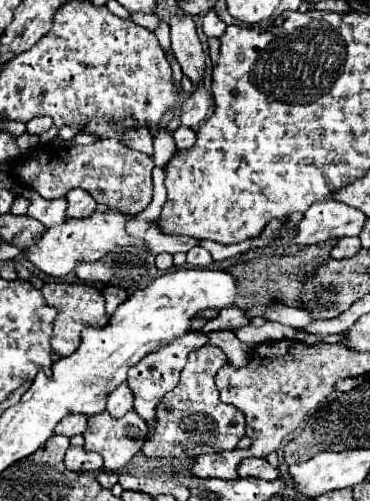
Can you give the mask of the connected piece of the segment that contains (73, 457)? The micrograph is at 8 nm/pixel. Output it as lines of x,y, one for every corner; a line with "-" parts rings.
69,446
65,454
65,466
73,472
95,472
103,468
103,460
95,452
85,452
79,446

